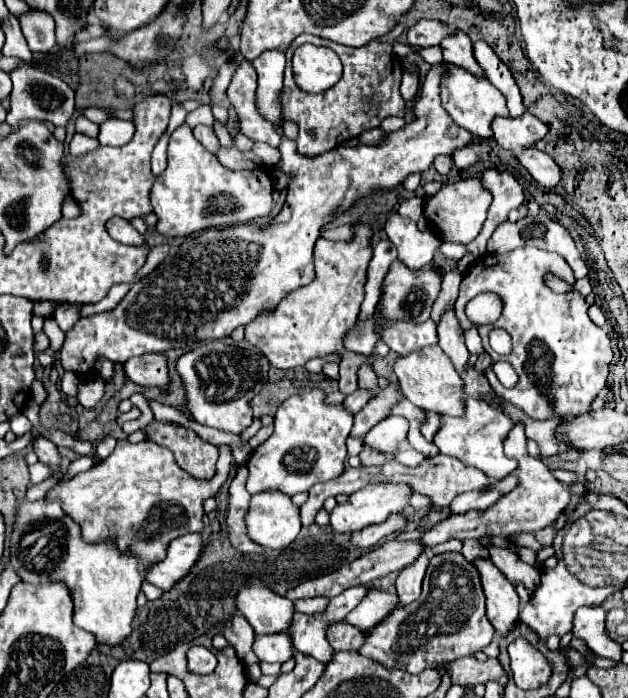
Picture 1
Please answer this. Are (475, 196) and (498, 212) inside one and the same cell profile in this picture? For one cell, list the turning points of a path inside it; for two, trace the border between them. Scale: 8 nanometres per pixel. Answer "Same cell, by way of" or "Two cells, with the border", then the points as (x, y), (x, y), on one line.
Two cells, with the border (466, 245), (473, 242), (476, 236), (480, 234), (480, 230), (482, 230), (486, 221), (490, 204), (492, 203), (492, 195), (482, 186), (479, 174)

